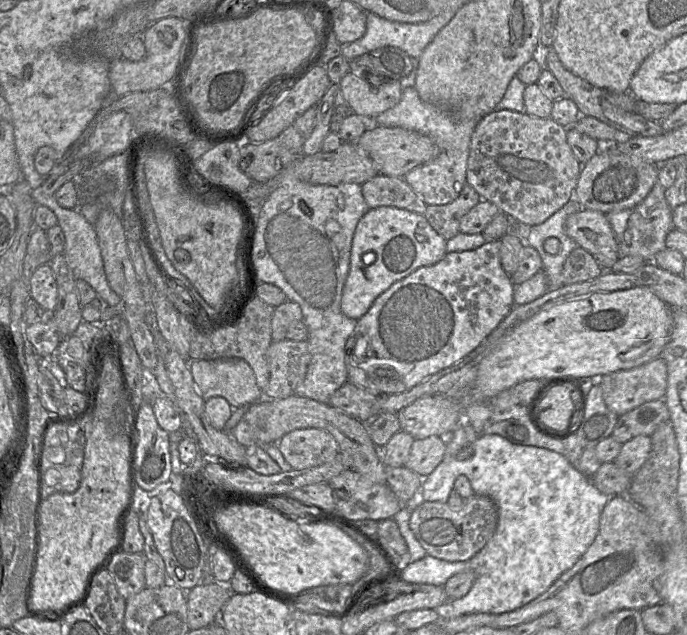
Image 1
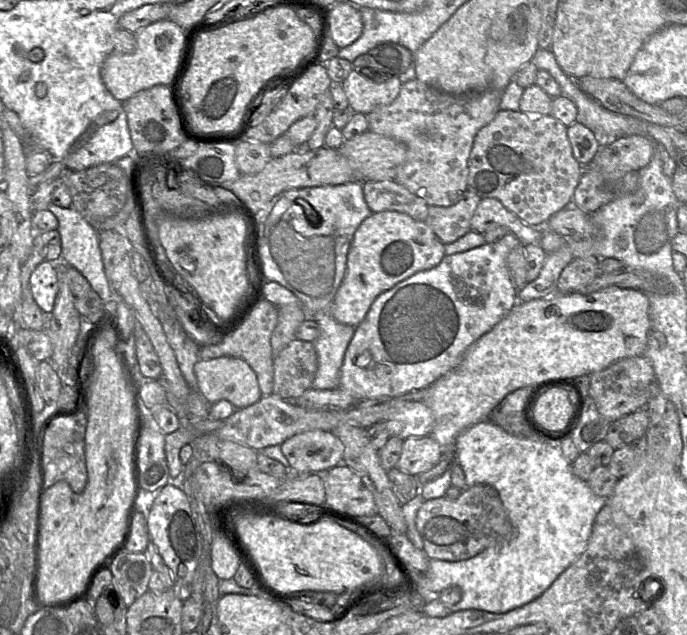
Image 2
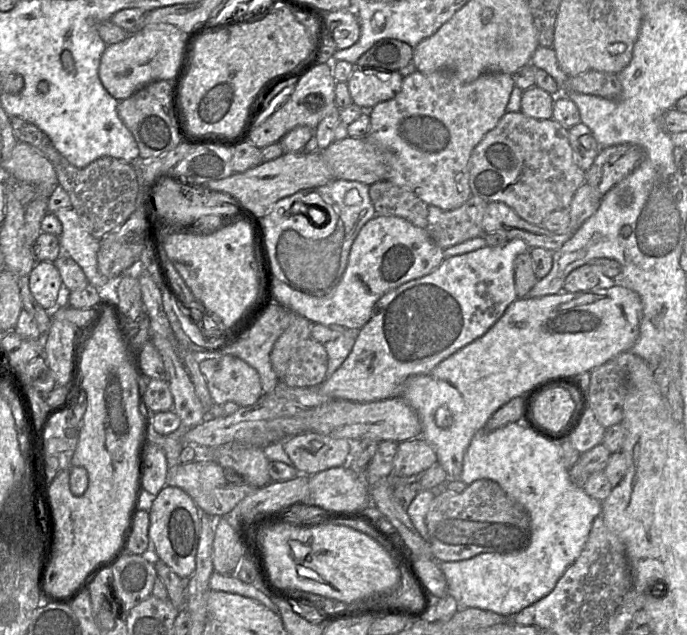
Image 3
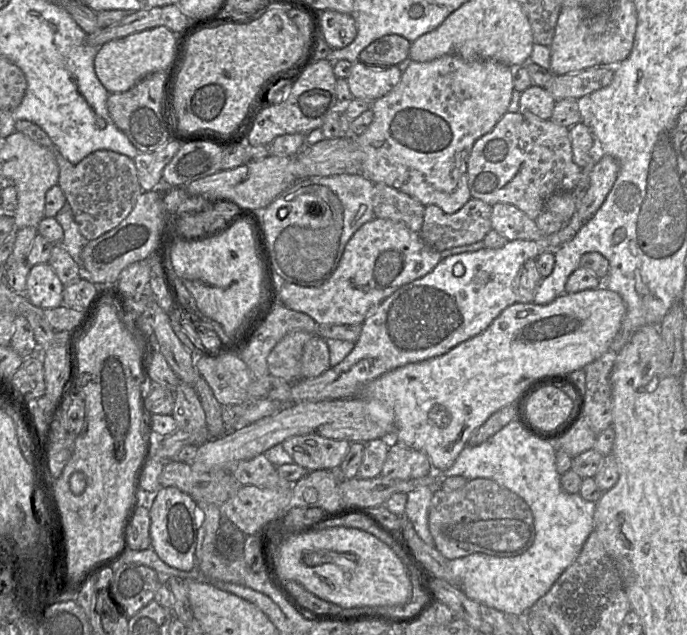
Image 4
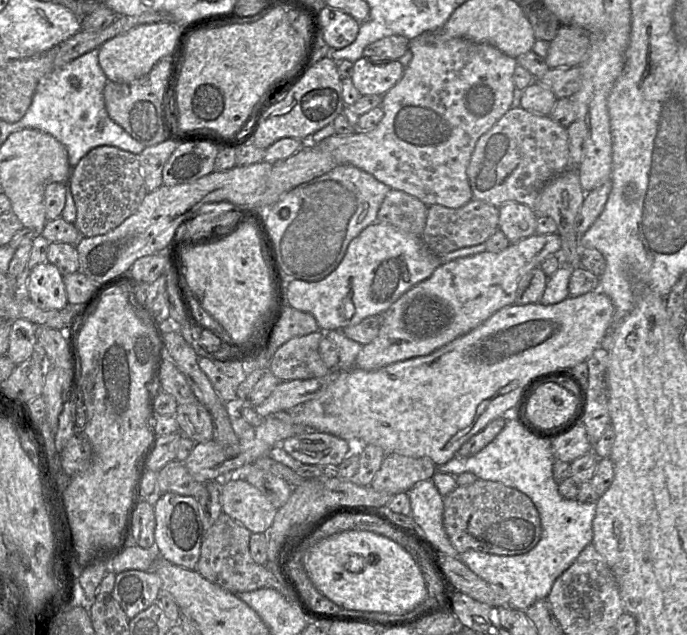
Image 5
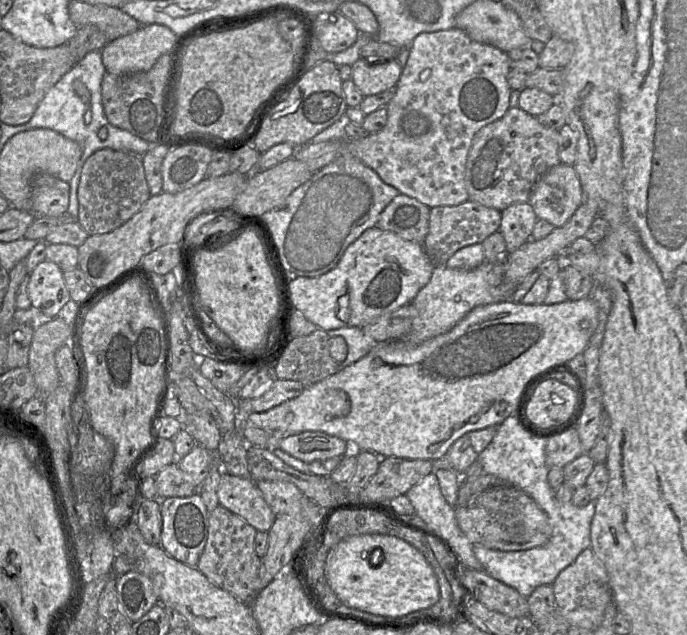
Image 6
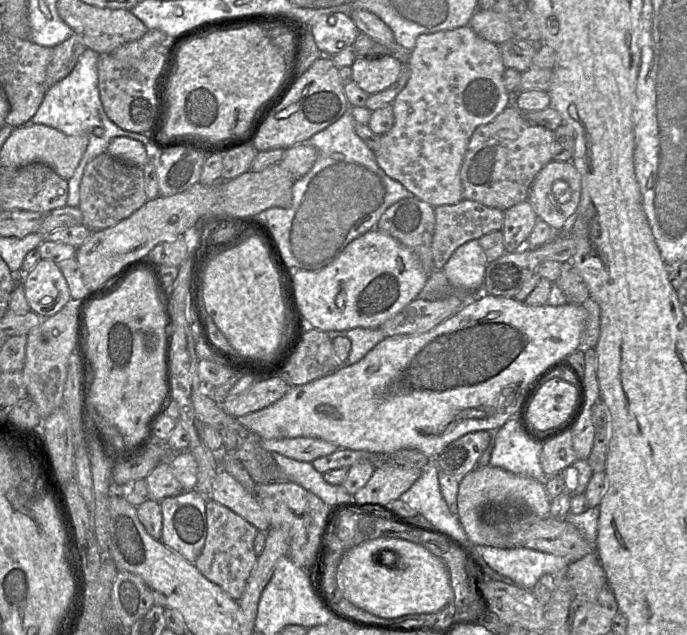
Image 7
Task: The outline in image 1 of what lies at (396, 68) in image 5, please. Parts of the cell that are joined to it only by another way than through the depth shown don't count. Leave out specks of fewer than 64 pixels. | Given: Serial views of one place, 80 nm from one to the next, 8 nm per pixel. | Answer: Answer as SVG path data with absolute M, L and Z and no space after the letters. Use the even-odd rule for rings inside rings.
M350 71L341 79L339 88L352 113L367 120L394 107L402 95L402 87L398 80L388 81L377 89Z

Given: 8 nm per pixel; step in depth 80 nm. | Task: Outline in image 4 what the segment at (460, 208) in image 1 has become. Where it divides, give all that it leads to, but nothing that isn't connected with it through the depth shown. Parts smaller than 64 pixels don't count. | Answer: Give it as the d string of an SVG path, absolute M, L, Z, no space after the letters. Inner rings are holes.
M471 198L460 210L453 214L447 214L435 205L428 205L425 207L420 236L426 244L439 252L470 245L483 241L492 229L491 216L492 206L474 198Z

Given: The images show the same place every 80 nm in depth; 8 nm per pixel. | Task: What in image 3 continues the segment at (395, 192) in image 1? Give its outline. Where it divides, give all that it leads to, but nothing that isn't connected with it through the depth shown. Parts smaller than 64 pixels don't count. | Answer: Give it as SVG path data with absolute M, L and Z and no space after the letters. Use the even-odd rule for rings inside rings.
M381 180L369 186L369 196L376 215L401 217L426 229L428 205L412 191L388 180Z

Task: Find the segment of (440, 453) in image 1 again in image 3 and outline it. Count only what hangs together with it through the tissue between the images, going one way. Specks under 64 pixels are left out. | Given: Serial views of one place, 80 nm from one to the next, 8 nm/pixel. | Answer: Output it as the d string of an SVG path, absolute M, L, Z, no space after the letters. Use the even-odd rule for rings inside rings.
M422 437L399 442L393 460L392 476L411 476L438 462L434 447Z

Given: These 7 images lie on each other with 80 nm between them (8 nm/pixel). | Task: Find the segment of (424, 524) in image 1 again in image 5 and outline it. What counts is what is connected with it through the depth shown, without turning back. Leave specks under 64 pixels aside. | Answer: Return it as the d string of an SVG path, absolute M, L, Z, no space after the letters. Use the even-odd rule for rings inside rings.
M477 479L466 486L456 486L443 497L443 525L453 547L464 553L469 549L497 555L518 555L531 550L541 537L539 512L528 495L500 482Z

